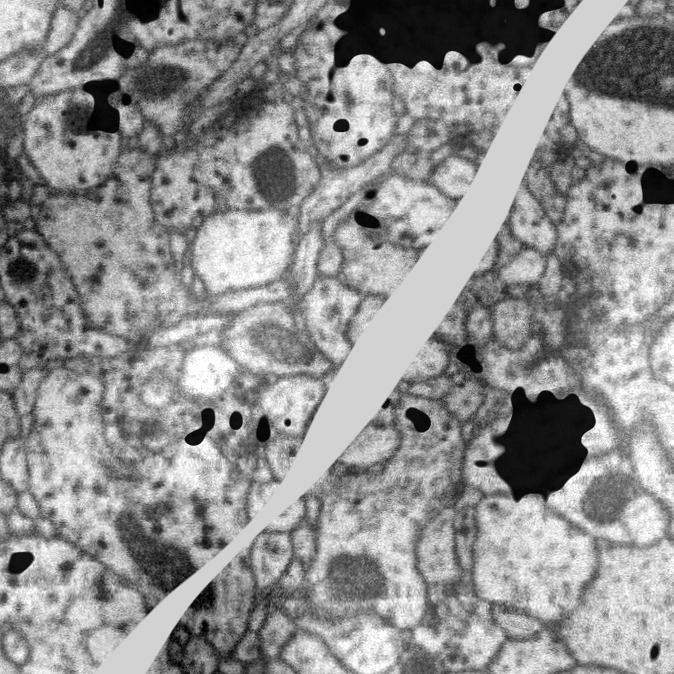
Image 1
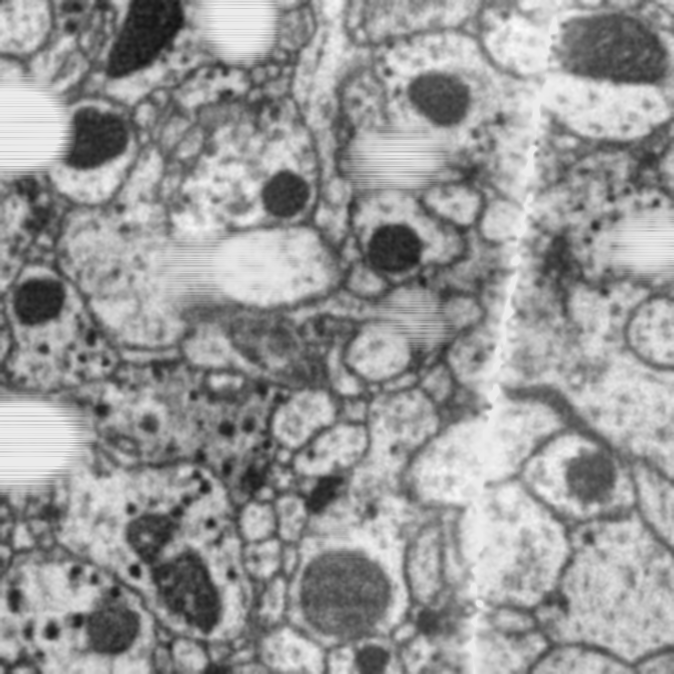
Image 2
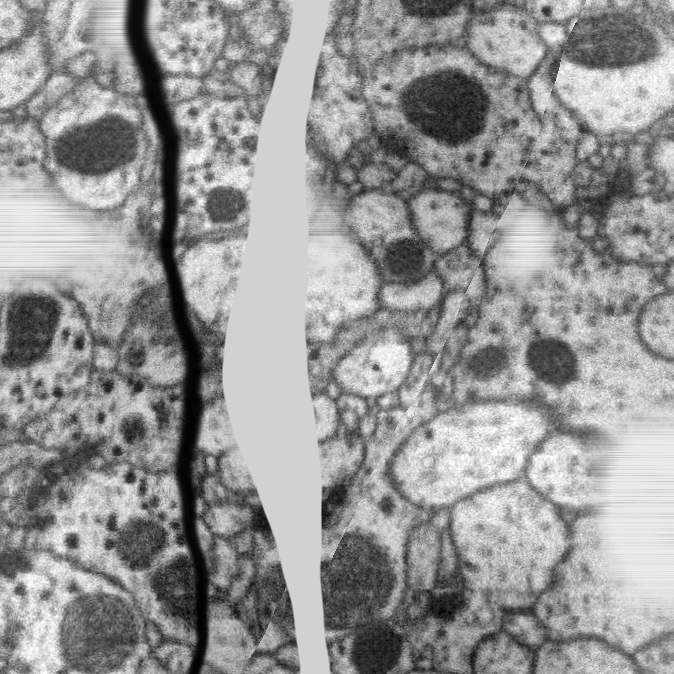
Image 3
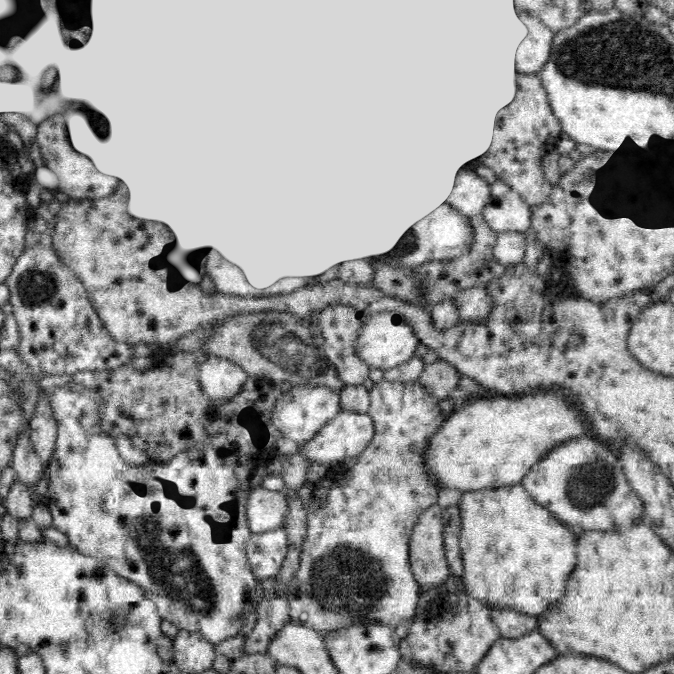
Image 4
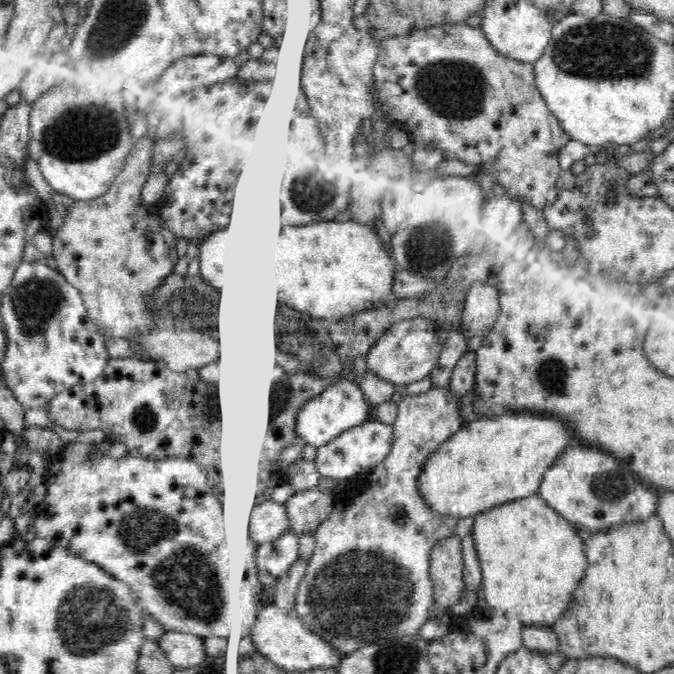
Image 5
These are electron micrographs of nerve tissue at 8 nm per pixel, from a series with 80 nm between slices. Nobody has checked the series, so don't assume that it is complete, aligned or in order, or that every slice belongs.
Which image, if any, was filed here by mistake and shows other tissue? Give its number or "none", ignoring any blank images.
none

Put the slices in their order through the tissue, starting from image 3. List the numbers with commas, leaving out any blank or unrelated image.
3, 5, 2, 4, 1

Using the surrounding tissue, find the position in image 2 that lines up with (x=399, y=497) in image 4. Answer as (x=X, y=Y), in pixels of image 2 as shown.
(x=399, y=505)

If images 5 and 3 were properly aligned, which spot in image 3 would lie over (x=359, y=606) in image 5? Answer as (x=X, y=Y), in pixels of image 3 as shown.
(x=345, y=589)

